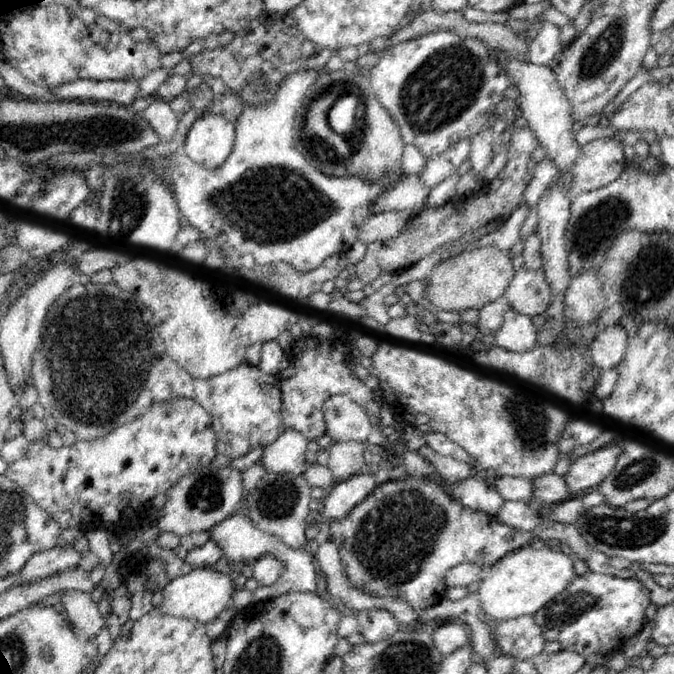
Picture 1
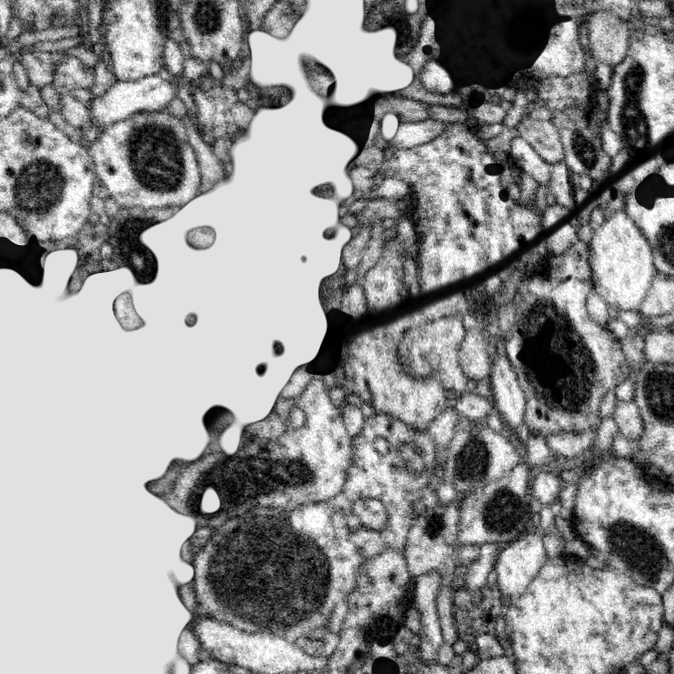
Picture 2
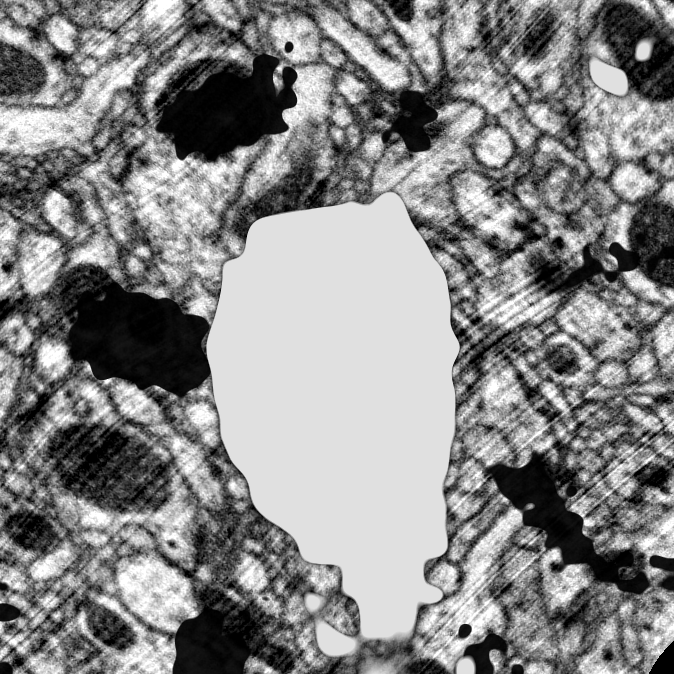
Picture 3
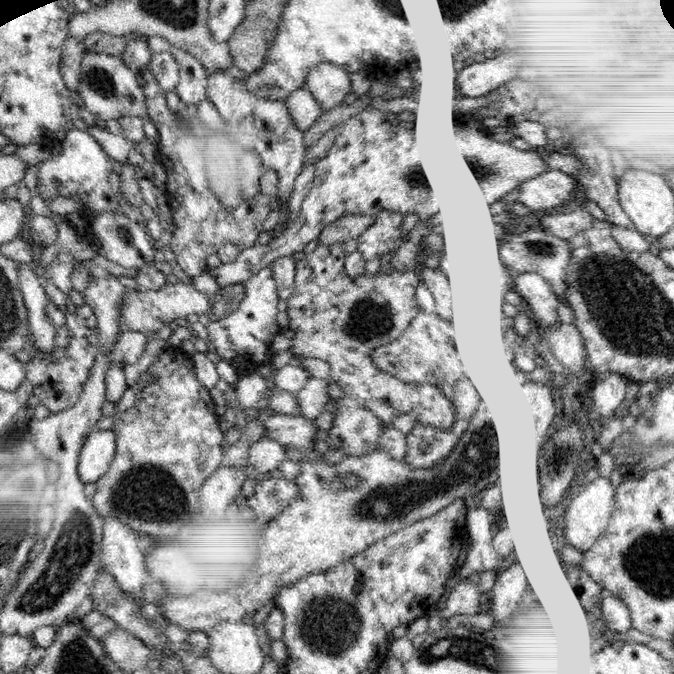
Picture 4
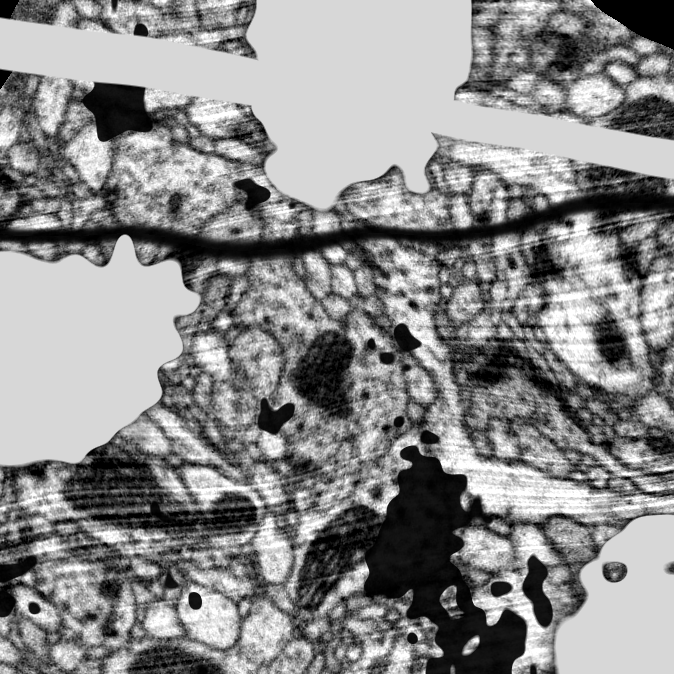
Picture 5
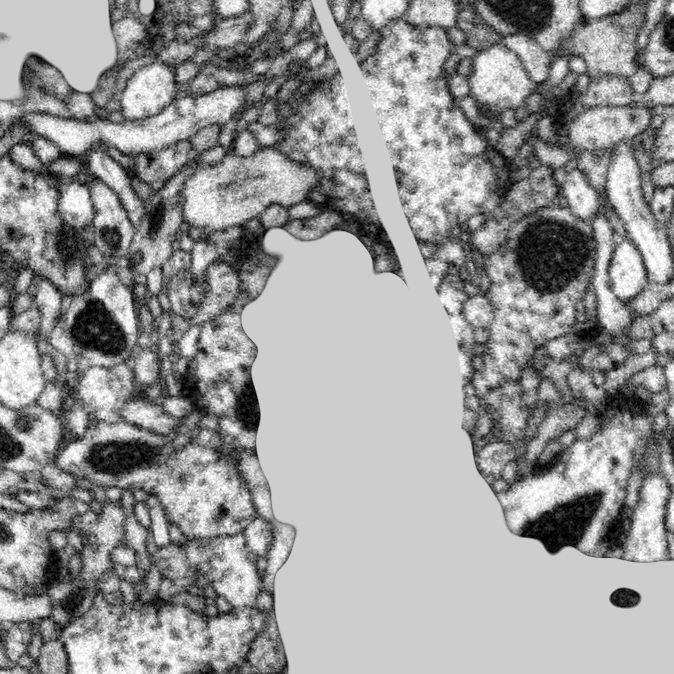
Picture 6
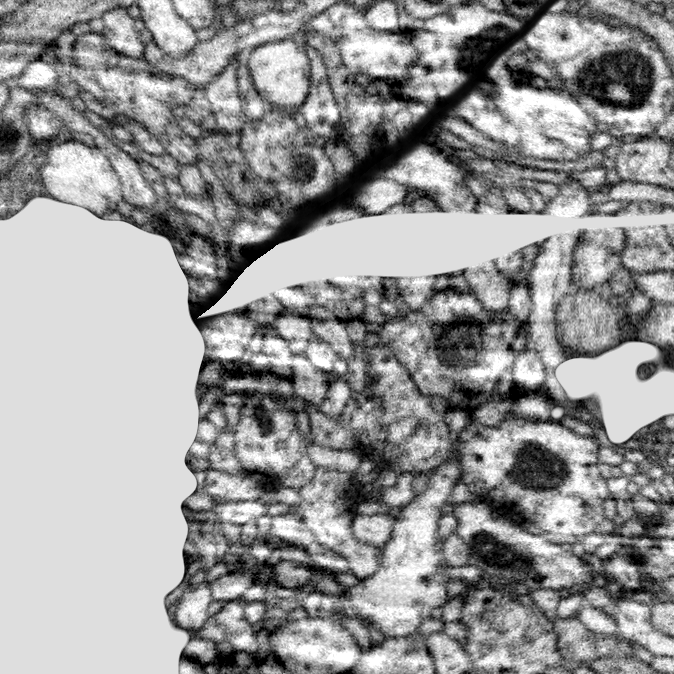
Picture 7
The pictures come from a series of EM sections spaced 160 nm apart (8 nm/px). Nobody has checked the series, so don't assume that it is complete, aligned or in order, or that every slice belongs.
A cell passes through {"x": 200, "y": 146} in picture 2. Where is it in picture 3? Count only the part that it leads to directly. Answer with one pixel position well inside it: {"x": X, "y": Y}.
{"x": 566, "y": 362}

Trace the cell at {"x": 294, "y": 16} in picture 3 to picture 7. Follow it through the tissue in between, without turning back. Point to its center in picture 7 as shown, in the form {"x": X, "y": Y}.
{"x": 82, "y": 176}

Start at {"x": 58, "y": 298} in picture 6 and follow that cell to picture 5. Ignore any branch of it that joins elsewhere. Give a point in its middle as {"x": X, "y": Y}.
{"x": 237, "y": 591}

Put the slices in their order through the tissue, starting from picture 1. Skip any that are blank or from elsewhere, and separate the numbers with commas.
1, 2, 3, 4, 5, 6, 7

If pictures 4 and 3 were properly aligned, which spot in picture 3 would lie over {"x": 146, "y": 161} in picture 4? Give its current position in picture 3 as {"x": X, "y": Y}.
{"x": 571, "y": 429}

